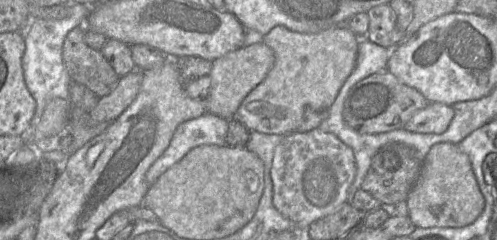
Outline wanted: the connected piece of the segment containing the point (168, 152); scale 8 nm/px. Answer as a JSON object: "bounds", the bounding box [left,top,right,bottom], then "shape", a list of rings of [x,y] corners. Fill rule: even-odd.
{"bounds":[146,113,229,185],"shape":[[[205,113],[181,123],[175,130],[169,146],[149,167],[146,180],[149,185],[171,166],[181,160],[191,149],[200,145],[226,145],[229,119]]]}

